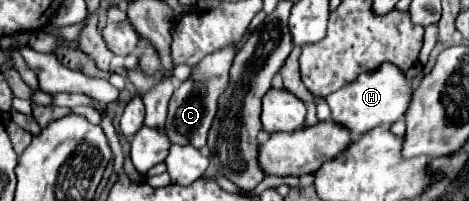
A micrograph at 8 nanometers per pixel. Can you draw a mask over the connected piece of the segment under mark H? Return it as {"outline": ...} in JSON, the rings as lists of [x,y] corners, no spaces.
{"outline":[[[383,63],[373,73],[361,73],[353,83],[349,83],[329,95],[331,121],[349,129],[351,137],[357,139],[359,135],[367,133],[369,129],[373,129],[377,125],[389,127],[397,119],[401,119],[409,107],[411,93],[413,93],[413,89],[409,87],[405,73],[399,71],[391,63]]]}

